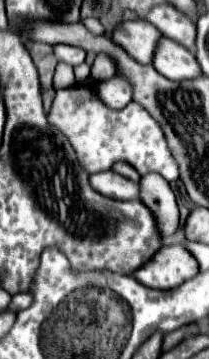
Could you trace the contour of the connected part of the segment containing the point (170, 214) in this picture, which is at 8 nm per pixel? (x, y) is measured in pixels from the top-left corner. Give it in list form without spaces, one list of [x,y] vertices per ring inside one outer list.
[[[145,175],[139,181],[141,203],[149,205],[161,237],[169,237],[179,227],[179,209],[169,183],[161,175]]]

